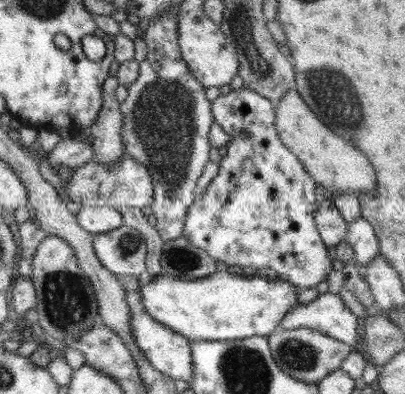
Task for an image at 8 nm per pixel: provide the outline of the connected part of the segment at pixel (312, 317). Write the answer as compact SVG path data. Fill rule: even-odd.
M320 293L306 303L295 303L292 309L280 320L279 327L285 330L308 328L316 330L358 349L356 334L357 317L347 309L338 294Z

